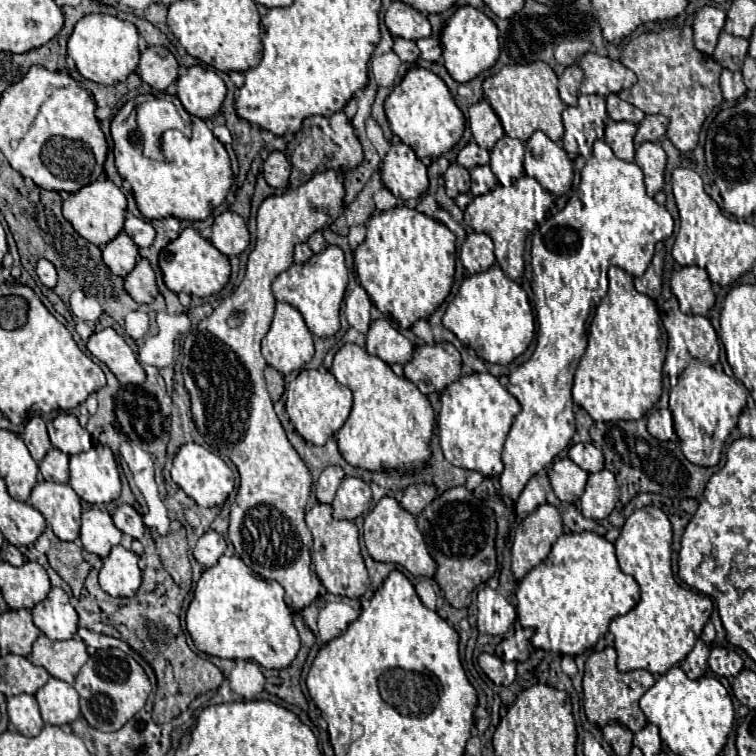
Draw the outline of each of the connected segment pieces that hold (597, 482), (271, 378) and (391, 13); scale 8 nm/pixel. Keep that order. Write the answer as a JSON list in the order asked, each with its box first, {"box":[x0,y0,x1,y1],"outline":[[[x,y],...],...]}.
[{"box":[580,469,620,521],"outline":[[[602,469],[600,473],[588,477],[586,491],[580,497],[582,515],[600,521],[612,513],[618,497],[620,497],[620,489],[614,475],[608,469]]]},{"box":[266,367,284,401],"outline":[[[266,367],[266,383],[268,383],[268,391],[270,391],[270,397],[272,401],[278,401],[284,393],[284,379],[282,375],[274,369],[274,367]]]},{"box":[384,1,430,41],"outline":[[[392,1],[392,5],[384,15],[384,23],[394,37],[412,39],[412,41],[420,37],[430,37],[428,17],[402,1]]]}]

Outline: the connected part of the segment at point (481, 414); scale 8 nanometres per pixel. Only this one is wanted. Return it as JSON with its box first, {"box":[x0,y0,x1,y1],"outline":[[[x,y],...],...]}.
{"box":[438,373,520,477],"outline":[[[472,373],[460,377],[456,383],[448,385],[442,395],[440,395],[440,413],[438,413],[438,437],[440,437],[440,447],[446,457],[456,467],[470,469],[470,471],[480,471],[484,477],[498,477],[504,469],[502,465],[502,447],[506,441],[506,435],[510,431],[510,425],[520,413],[520,403],[508,393],[508,389],[490,373]]]}

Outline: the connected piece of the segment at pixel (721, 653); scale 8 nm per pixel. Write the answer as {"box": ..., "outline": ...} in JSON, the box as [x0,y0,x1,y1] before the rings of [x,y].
{"box":[708,645,742,677],"outline":[[[714,645],[710,651],[710,657],[708,657],[708,665],[716,675],[730,677],[730,675],[738,675],[742,671],[742,657],[734,649]]]}

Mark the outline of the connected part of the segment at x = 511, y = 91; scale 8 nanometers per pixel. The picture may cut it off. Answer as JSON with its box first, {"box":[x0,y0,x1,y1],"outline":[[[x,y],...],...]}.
{"box":[484,61,566,143],"outline":[[[534,61],[530,65],[506,65],[498,73],[490,75],[484,83],[484,97],[500,117],[508,137],[526,143],[534,131],[544,131],[552,141],[560,141],[564,135],[562,111],[566,103],[558,95],[558,77],[544,61]]]}

